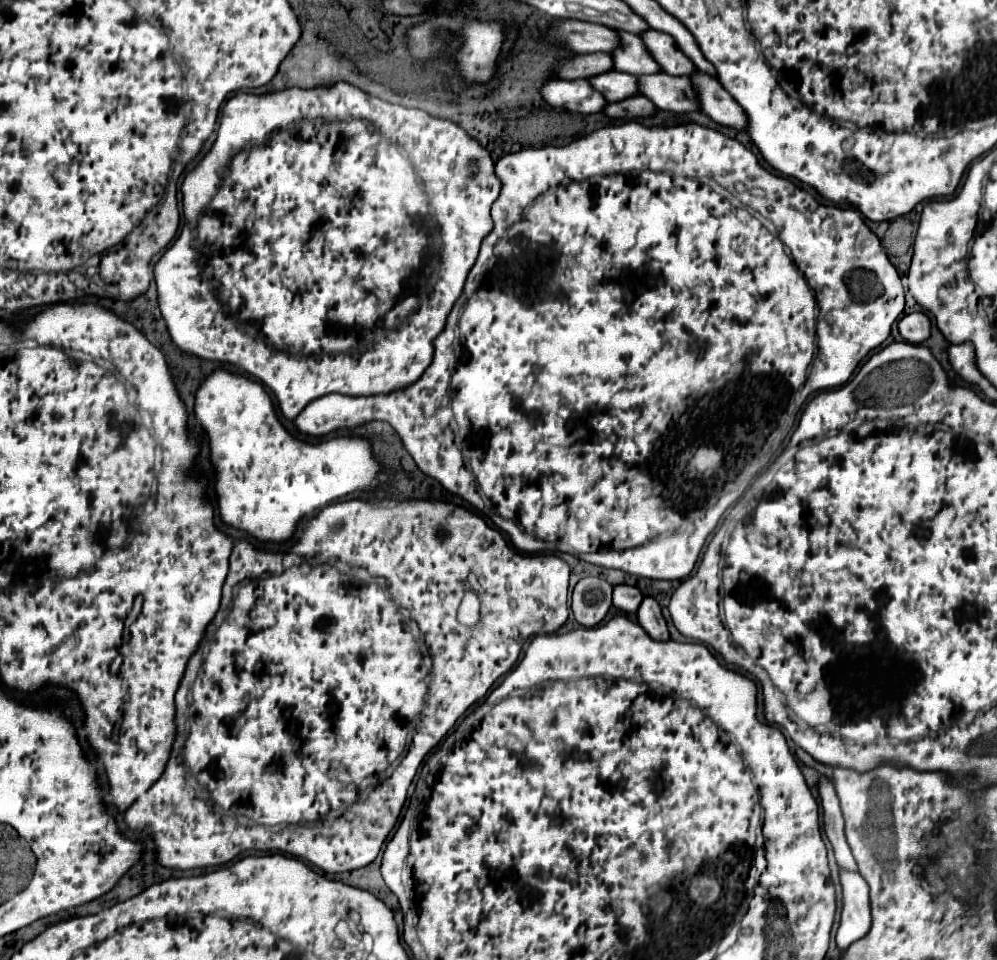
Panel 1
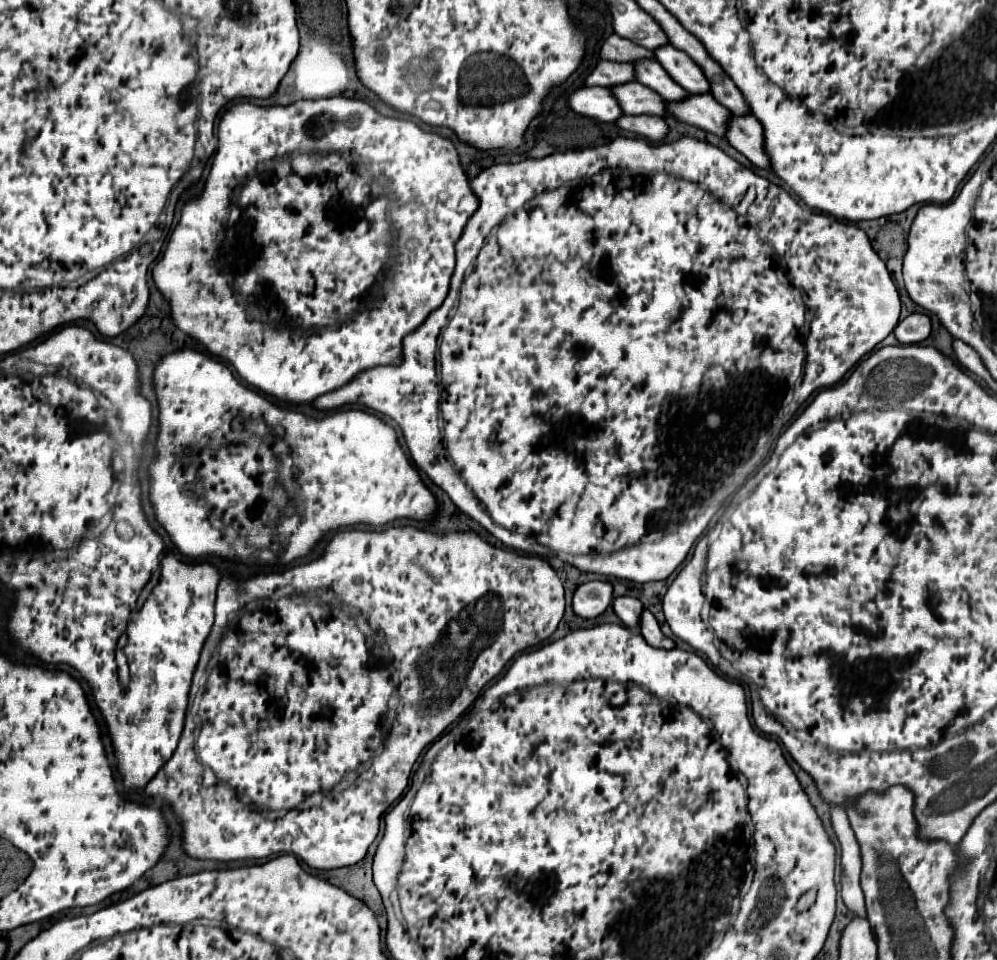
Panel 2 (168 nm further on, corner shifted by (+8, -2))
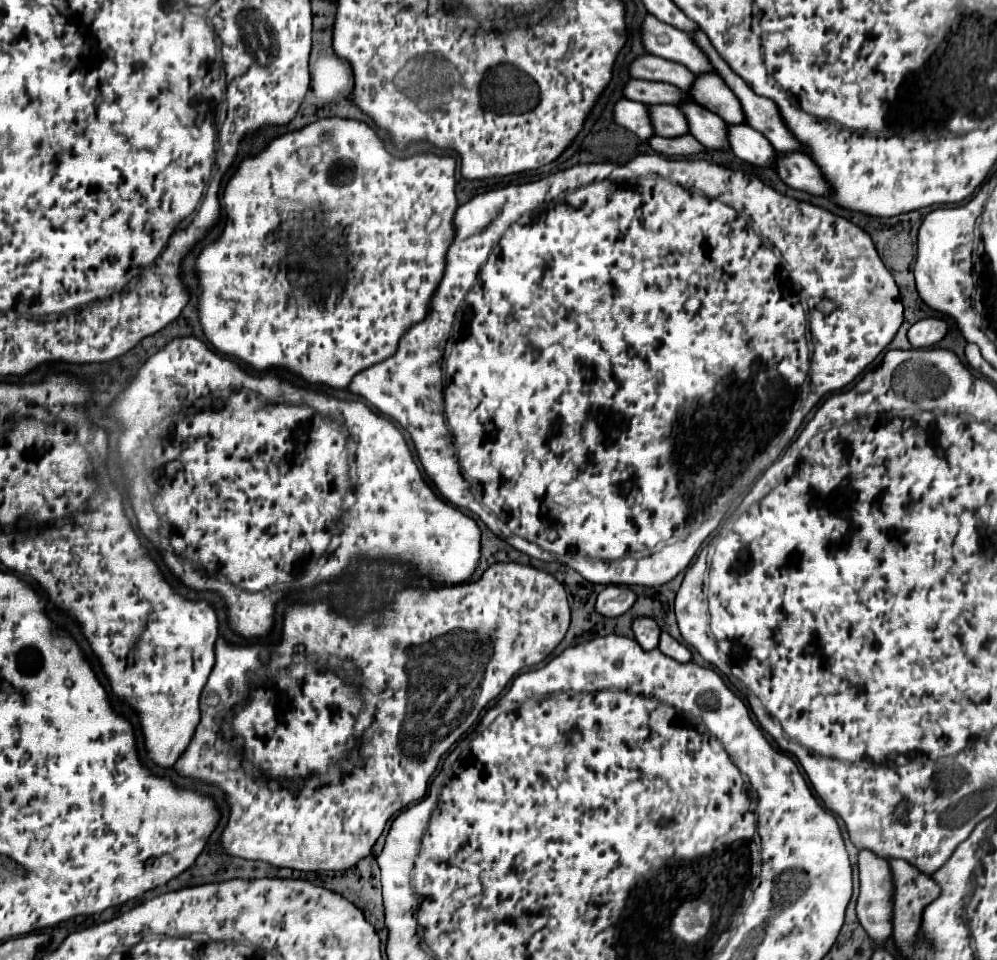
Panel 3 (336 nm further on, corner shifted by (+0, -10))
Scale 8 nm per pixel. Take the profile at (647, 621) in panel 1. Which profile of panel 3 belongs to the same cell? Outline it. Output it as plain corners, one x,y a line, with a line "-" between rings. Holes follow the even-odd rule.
662,632
662,636
660,636
660,652
664,652
666,656
670,656
670,658
674,658
676,662
690,662
690,658
692,658
692,654
690,654
690,650
684,646
684,644
680,644
678,640
674,640
670,634
666,634
666,632

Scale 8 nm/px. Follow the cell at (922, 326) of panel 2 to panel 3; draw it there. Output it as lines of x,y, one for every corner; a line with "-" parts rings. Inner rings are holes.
924,318
908,330
910,344
914,348
928,348
938,344
948,332
948,324
940,318

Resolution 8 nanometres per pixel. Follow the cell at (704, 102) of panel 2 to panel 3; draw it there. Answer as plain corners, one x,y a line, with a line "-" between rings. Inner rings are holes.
746,124
730,126
728,136
730,136
732,152
740,160
760,166
760,168
776,168
778,152
774,150
774,146
770,146
766,136
758,134
754,128
750,128

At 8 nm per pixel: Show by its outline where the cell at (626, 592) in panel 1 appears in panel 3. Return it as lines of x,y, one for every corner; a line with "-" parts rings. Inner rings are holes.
636,618
632,628
634,628
638,644
644,650
654,650
658,646
658,642
660,642
660,628
658,628
658,624
652,618

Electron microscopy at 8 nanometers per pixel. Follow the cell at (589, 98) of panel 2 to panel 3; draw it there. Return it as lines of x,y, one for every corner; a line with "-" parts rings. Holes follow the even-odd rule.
620,100
614,106
614,120
628,128
630,132
634,132
640,140
650,140
652,136
656,136
652,120
650,120
650,108
642,102
634,102
634,100

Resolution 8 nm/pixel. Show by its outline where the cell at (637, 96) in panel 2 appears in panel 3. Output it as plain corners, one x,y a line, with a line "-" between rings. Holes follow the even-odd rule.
652,106
650,116
656,128
656,134
664,138
678,138
684,134
690,134
688,120
684,112
676,106

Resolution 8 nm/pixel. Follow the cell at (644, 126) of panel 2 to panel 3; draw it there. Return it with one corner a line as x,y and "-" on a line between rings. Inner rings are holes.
690,134
682,138
662,138
654,136
650,138
650,146
664,156
694,156
698,152
704,152
704,146

